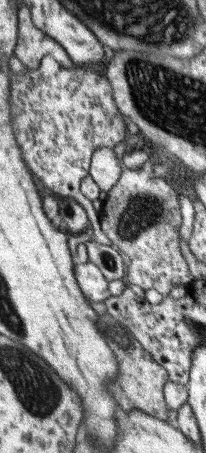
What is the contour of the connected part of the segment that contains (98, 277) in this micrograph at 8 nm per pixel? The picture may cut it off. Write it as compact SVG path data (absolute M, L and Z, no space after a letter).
M88 261L87 264L73 263L73 275L77 278L77 285L81 289L81 293L87 297L90 302L105 302L112 297L109 293L108 281L103 273Z

